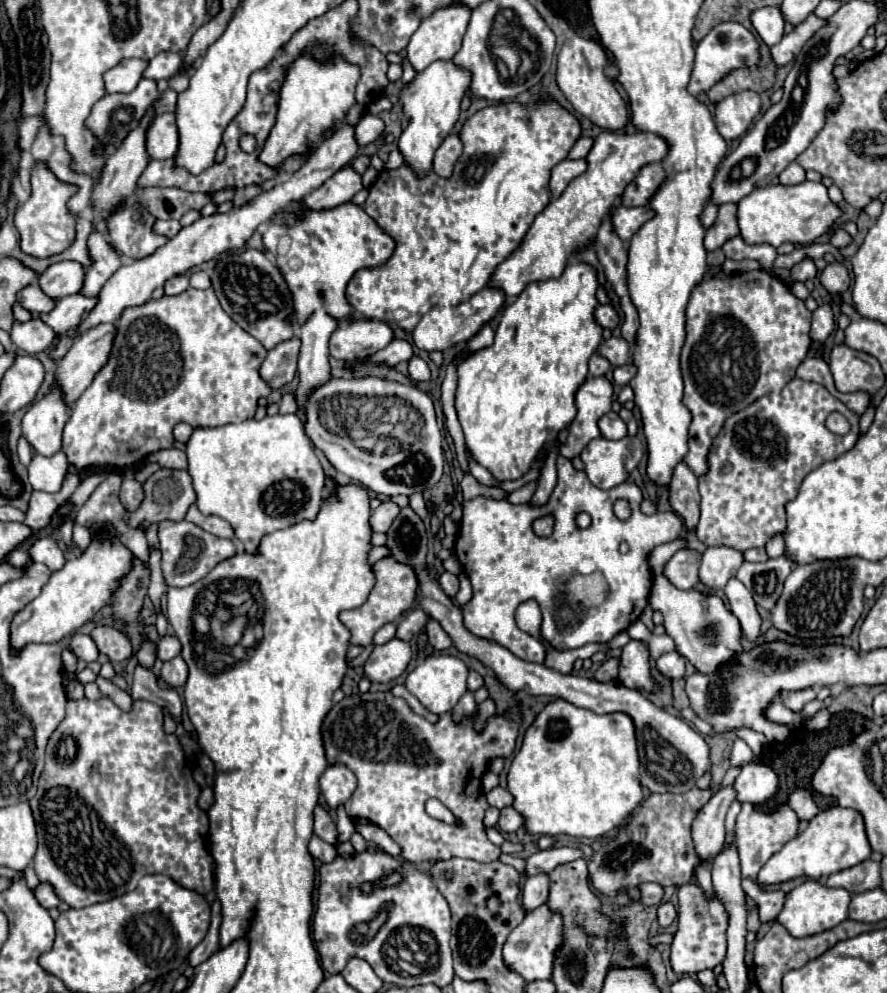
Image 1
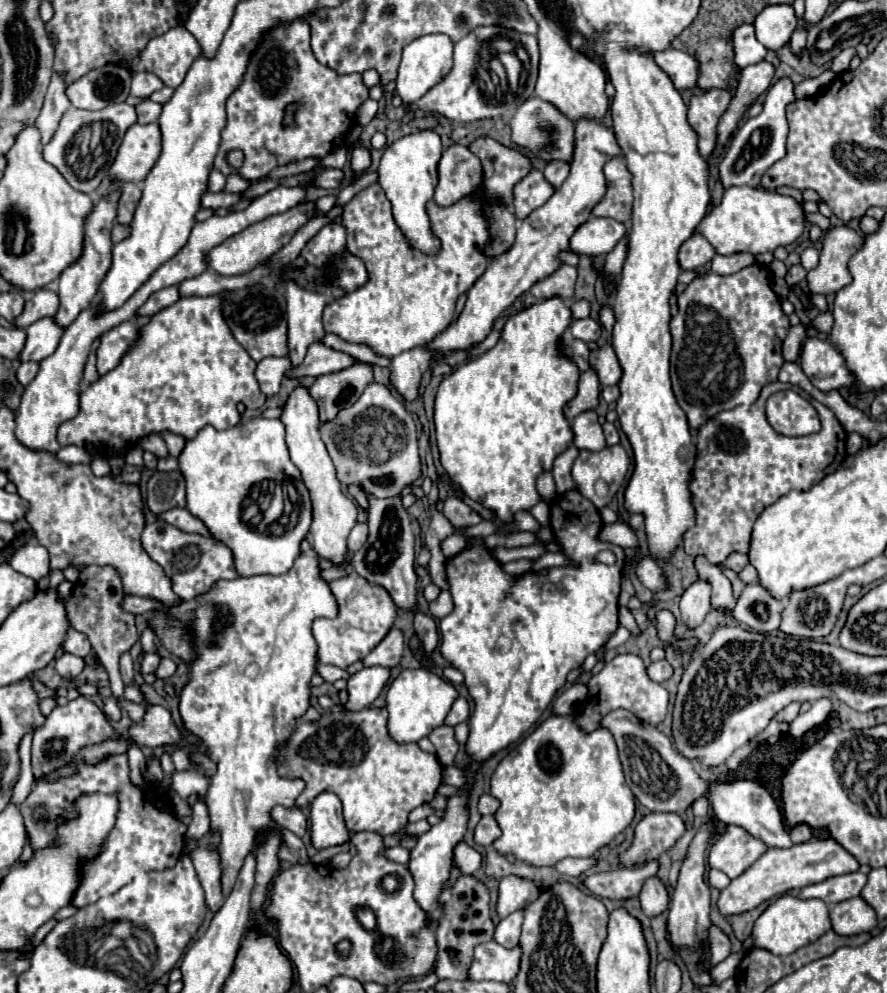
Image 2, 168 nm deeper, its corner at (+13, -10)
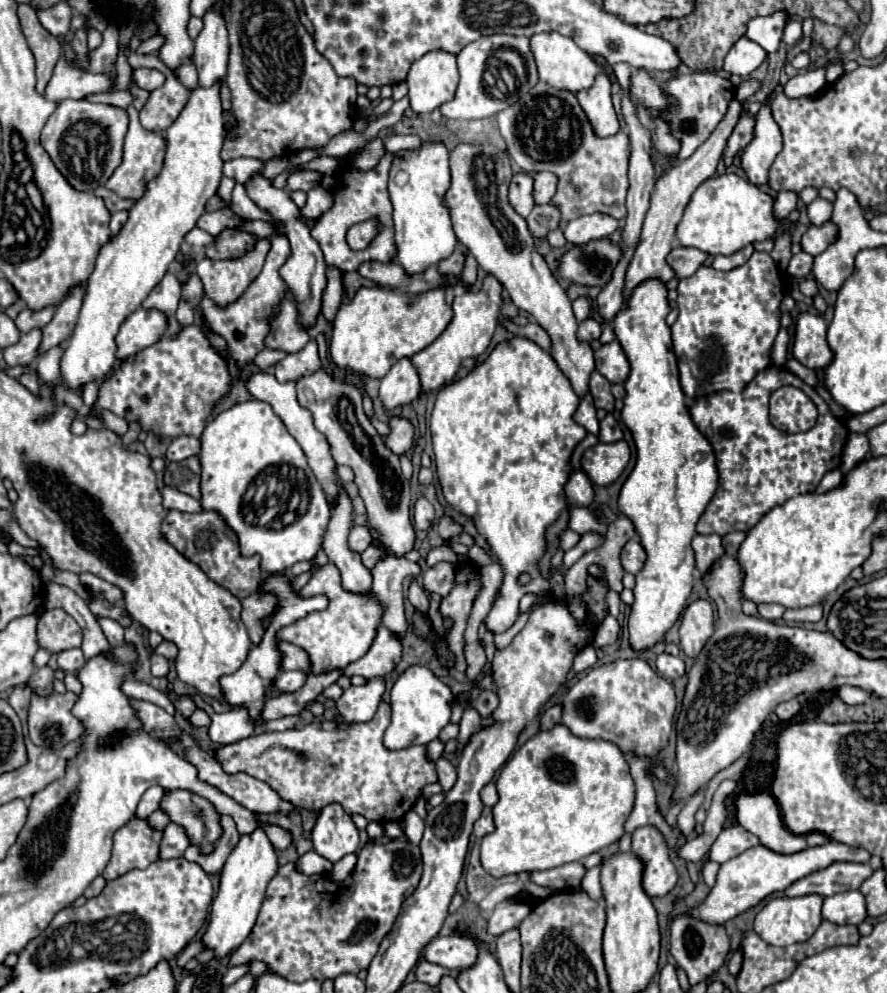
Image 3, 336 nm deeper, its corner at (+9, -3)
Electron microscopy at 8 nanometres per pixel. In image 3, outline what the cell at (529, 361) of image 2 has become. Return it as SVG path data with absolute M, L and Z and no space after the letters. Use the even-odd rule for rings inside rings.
M524 337L500 343L470 375L446 385L438 393L430 417L430 433L442 495L458 513L470 517L504 571L502 587L484 619L490 633L508 631L520 617L520 599L528 593L538 595L546 587L538 567L538 561L546 553L546 529L558 521L566 507L564 485L574 473L570 457L574 447L586 437L586 429L572 419L578 401L568 377L560 371L552 355ZM522 573L530 575L530 581L524 585L518 583Z

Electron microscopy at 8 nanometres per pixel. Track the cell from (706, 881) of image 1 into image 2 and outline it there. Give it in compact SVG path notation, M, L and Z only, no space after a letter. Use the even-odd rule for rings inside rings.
M710 924L708 928L708 942L712 950L712 958L710 958L712 964L718 964L730 954L730 938L716 924Z

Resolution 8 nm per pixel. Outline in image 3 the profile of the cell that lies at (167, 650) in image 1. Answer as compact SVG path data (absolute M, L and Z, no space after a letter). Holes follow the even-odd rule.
M154 653L154 655L152 655L152 675L154 675L154 677L166 677L168 671L170 671L168 661L166 661L164 657L160 657L160 655Z

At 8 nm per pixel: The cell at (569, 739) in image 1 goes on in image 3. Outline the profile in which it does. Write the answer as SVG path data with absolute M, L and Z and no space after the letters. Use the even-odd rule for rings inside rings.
M554 725L548 731L536 733L532 739L528 739L518 751L514 751L514 755L504 763L498 781L498 803L492 807L494 813L494 833L488 833L482 837L482 845L480 845L480 861L482 867L492 875L492 877L502 877L502 875L518 875L518 873L532 873L532 871L544 871L544 869L552 869L552 867L560 867L564 863L574 863L574 861L582 861L584 857L610 847L612 843L620 841L620 837L624 835L624 823L632 811L634 805L634 781L630 777L628 771L628 763L624 759L624 755L620 753L620 749L616 749L616 745L612 745L610 741L602 741L602 739L580 739L572 733L568 733L568 729L564 729L564 725Z

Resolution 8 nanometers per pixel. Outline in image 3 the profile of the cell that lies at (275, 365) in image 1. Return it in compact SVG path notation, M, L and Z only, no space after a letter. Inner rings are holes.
M262 349L258 355L256 355L256 359L254 359L254 363L262 369L262 371L266 371L266 369L270 369L270 367L274 367L276 365L276 361L280 361L280 359L284 359L286 357L286 353L284 351L278 351L278 349Z

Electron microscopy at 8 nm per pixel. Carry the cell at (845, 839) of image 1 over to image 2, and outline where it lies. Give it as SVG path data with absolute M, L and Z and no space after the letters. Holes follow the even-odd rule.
M812 838L808 842L794 844L790 848L770 848L742 876L732 880L730 886L720 892L718 908L726 916L740 914L740 912L756 908L758 904L774 898L774 896L782 896L792 888L804 888L810 884L824 882L832 876L856 872L858 866L860 866L858 860L848 850L844 850L834 838L826 838L826 840Z

